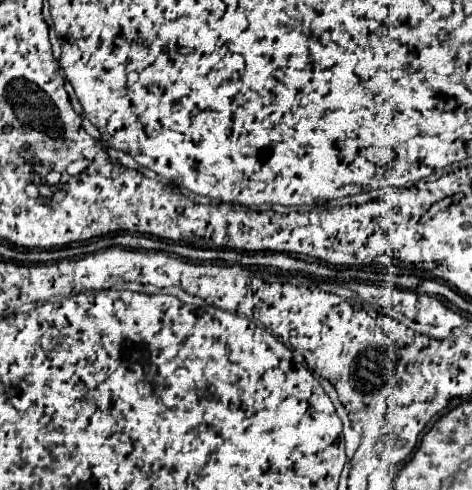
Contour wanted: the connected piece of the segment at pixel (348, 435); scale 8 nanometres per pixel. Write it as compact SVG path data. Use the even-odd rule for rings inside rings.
M351 426L343 436L346 454L349 462L351 463L351 458L355 456L355 452L357 452L357 448L359 448L359 444L361 444L361 432L353 430L353 426Z

